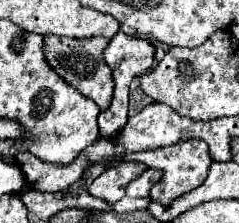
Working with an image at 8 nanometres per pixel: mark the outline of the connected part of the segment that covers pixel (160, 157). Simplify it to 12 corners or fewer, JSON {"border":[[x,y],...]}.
{"border":[[202,140],[128,154],[164,172],[150,198],[170,204],[206,178]]}

